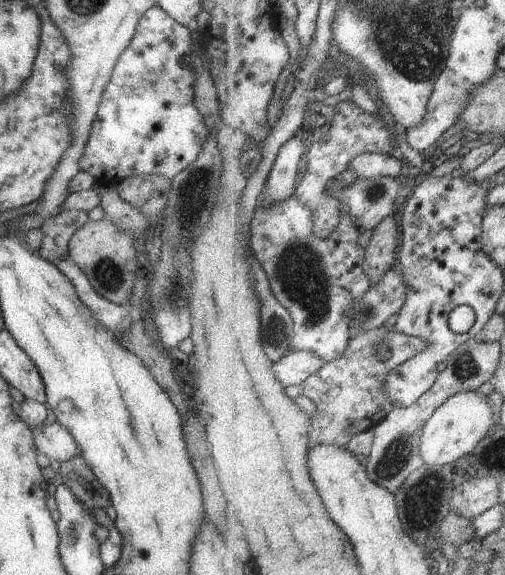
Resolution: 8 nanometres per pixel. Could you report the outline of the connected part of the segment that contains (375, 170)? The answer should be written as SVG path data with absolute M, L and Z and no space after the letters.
M365 153L355 157L349 165L362 178L392 176L398 178L402 173L402 161L398 154Z

